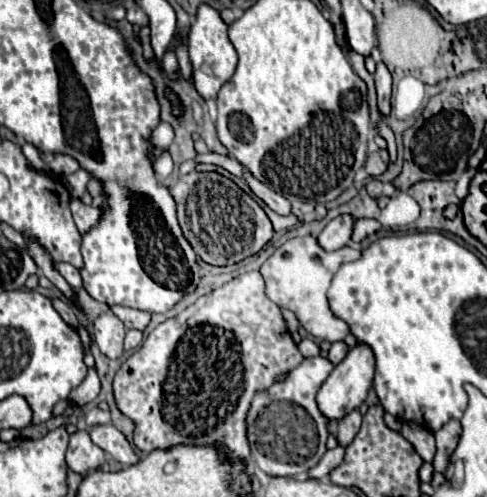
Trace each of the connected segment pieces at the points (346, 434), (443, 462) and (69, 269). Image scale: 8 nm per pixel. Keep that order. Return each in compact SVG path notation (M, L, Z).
M353 410L349 414L345 414L337 424L339 424L339 432L337 432L337 438L339 438L339 444L341 446L347 446L347 442L351 442L351 438L355 438L355 434L359 432L359 426L361 426L361 414L359 410Z
M449 420L441 430L435 432L435 440L437 440L437 454L435 454L435 470L439 474L443 474L449 466L449 458L457 448L459 442L459 434L461 434L461 424L459 420Z
M59 262L59 264L57 264L57 270L61 272L61 276L63 276L73 288L81 288L81 276L79 276L79 270L77 270L73 264Z

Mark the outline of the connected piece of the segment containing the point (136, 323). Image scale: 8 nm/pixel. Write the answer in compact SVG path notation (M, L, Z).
M109 306L109 310L125 324L127 330L131 330L131 328L145 330L145 326L151 320L149 312L141 312L141 310L133 310L133 308L125 308L125 306Z

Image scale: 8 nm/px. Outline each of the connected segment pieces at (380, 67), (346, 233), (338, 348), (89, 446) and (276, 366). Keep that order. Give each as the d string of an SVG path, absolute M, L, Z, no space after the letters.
M377 62L375 68L375 86L377 86L377 100L379 100L379 110L387 118L389 108L391 108L391 74L383 62Z
M341 214L337 218L333 218L323 232L317 236L319 244L325 250L339 250L343 246L347 246L351 242L351 234L353 234L353 222L355 218L351 214Z
M333 342L333 346L331 346L327 358L329 358L333 364L339 364L339 362L347 356L347 352L349 352L349 348L347 348L345 342Z
M77 430L69 438L69 450L67 450L67 464L71 470L79 474L87 474L91 470L97 470L105 462L105 452L93 444L87 430Z
M247 272L247 274L241 274L237 278L233 278L231 282L223 284L221 288L215 288L213 292L201 296L197 302L193 302L191 306L187 306L181 314L173 316L173 318L167 318L163 324L159 324L155 330L149 332L149 336L145 338L143 346L139 350L135 350L123 364L121 368L117 370L115 374L115 380L113 380L113 394L115 394L115 402L117 402L117 408L123 416L131 418L135 422L135 430L133 430L133 444L141 450L141 452L151 452L155 448L167 448L167 446L177 446L177 444L221 444L223 450L227 450L231 456L235 458L243 458L247 460L247 474L251 474L251 478L255 478L255 464L249 456L249 442L247 442L247 424L245 424L245 418L247 418L247 410L253 402L253 396L257 392L263 392L267 390L273 382L279 382L283 380L295 366L299 366L303 360L297 344L293 342L289 330L287 330L287 324L283 320L283 314L281 314L281 308L271 302L265 294L265 282L263 282L263 276L259 272Z

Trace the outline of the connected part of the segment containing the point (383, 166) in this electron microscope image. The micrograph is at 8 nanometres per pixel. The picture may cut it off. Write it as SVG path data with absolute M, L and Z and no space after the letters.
M377 150L373 154L369 154L367 162L365 162L365 172L369 176L379 176L387 170L387 164L389 164L389 154L387 150Z

